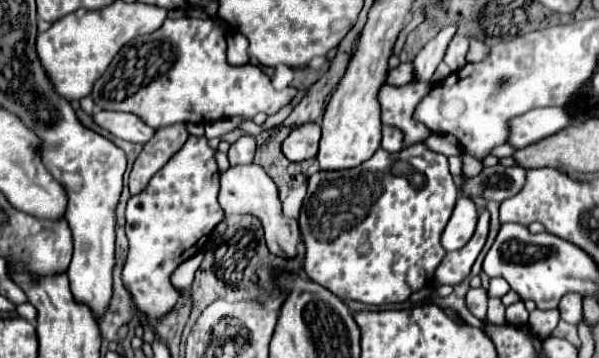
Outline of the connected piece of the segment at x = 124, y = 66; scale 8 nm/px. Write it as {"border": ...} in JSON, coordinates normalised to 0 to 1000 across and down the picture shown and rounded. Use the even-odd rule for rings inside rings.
{"border":[[[280,50],[260,89],[224,106],[194,151],[154,246],[157,291],[170,307],[220,313],[254,358],[391,324],[424,330],[431,313],[464,318],[491,279],[494,246],[457,251],[451,218],[427,179],[381,179],[377,89],[381,67],[361,50]]]}

